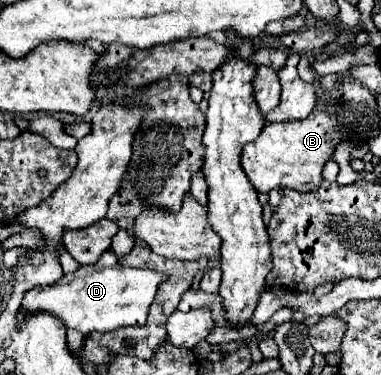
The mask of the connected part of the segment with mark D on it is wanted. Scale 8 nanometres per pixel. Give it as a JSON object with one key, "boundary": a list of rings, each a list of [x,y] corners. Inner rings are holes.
{"boundary":[[[105,250],[99,262],[89,266],[79,266],[73,274],[65,274],[61,280],[37,286],[29,290],[23,298],[21,312],[17,314],[17,322],[23,324],[31,314],[49,312],[57,316],[65,328],[73,328],[81,334],[91,332],[111,332],[123,326],[143,326],[147,320],[149,306],[155,298],[157,286],[167,276],[163,272],[149,269],[125,269],[115,258],[111,250]]]}

